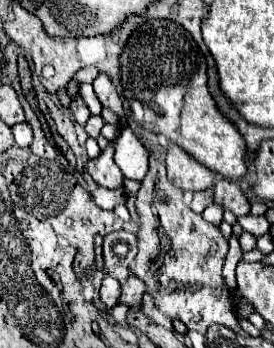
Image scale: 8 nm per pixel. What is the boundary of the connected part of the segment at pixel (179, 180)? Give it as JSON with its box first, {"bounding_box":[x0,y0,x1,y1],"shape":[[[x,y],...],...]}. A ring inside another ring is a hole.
{"bounding_box":[167,144,215,192],"shape":[[[173,144],[167,154],[167,178],[181,190],[197,192],[211,188],[215,174],[209,172],[191,154],[183,152],[177,144]]]}

